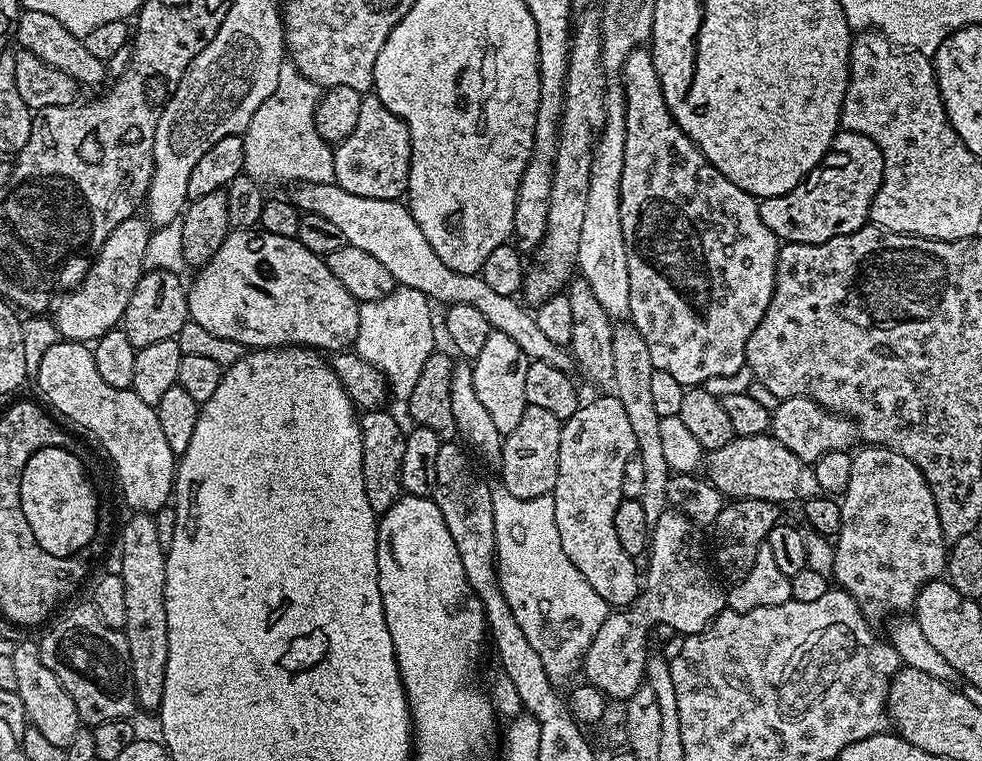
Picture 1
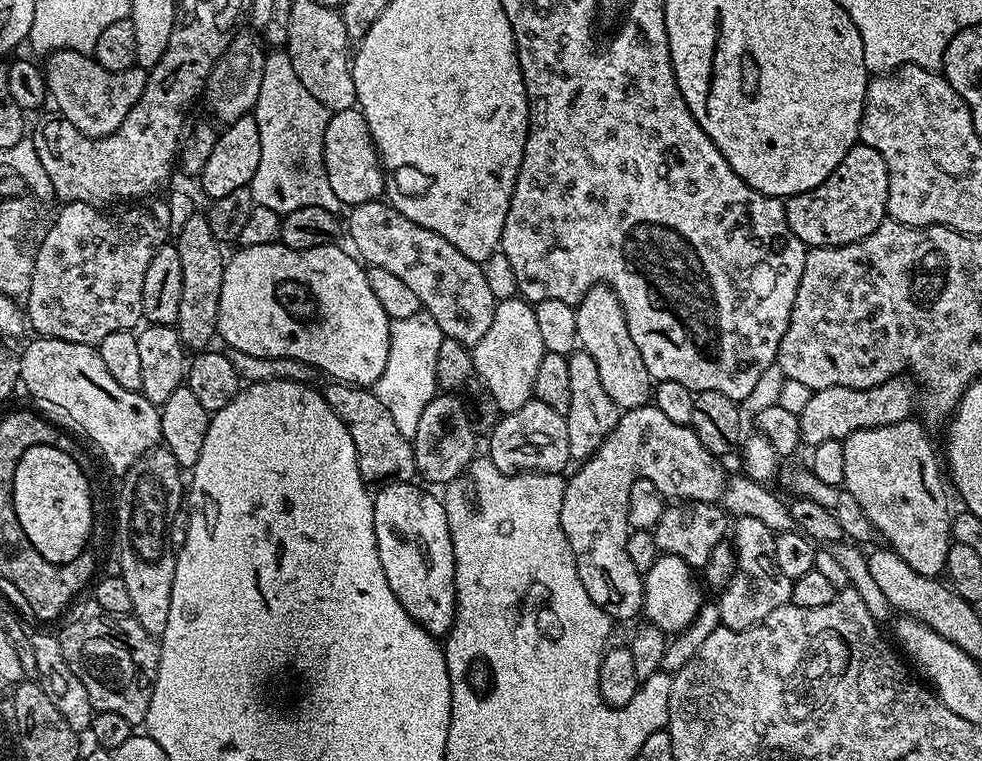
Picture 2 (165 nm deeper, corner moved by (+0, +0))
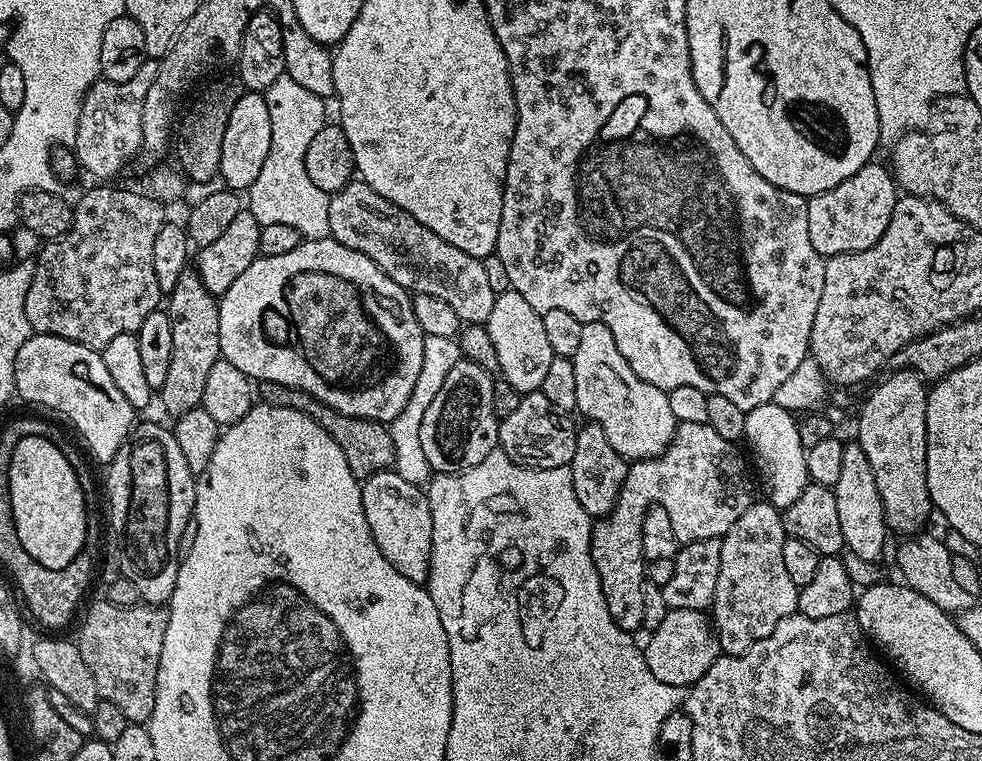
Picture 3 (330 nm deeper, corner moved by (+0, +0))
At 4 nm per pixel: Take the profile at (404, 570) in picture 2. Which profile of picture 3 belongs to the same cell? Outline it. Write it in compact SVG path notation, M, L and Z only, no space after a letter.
M389 470L363 481L360 493L370 534L378 550L382 550L382 558L386 558L402 578L423 585L428 579L432 553L432 519L425 489L419 484L406 482L406 478Z

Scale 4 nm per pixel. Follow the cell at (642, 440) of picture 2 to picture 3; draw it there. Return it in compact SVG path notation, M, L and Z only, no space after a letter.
M686 422L685 424L677 423L676 433L671 442L668 443L668 448L661 456L651 456L649 460L638 460L628 464L628 473L625 476L624 484L620 488L620 493L617 496L617 502L607 516L597 519L592 526L592 558L594 566L600 575L600 581L604 587L604 597L606 598L606 606L610 610L610 618L614 618L616 625L623 632L633 634L639 633L644 628L644 619L642 618L642 590L646 583L646 561L642 552L642 522L644 515L652 505L662 506L670 519L670 525L674 530L674 536L680 544L688 544L691 541L704 541L706 538L723 538L730 530L730 526L734 526L734 522L738 522L738 518L742 518L742 514L746 514L746 510L754 503L752 496L752 484L748 481L749 465L744 465L744 460L740 457L739 447L734 446L733 441L721 438L714 431L714 426L709 424L699 424L698 422Z

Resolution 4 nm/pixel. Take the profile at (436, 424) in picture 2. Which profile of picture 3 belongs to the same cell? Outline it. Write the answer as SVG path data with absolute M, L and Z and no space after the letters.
M461 359L446 374L446 382L442 382L442 390L430 402L425 417L422 418L422 450L426 454L426 462L430 462L433 473L442 472L465 472L467 468L478 466L486 454L490 454L500 443L500 421L501 417L496 414L496 386L491 371L478 362L470 362Z

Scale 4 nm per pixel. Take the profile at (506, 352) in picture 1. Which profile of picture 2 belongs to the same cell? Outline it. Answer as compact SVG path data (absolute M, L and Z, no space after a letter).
M523 298L499 301L490 330L486 330L482 342L475 344L470 351L477 381L481 385L484 383L489 398L501 408L501 413L518 410L533 399L534 377L545 350L538 331L536 309L529 301Z

